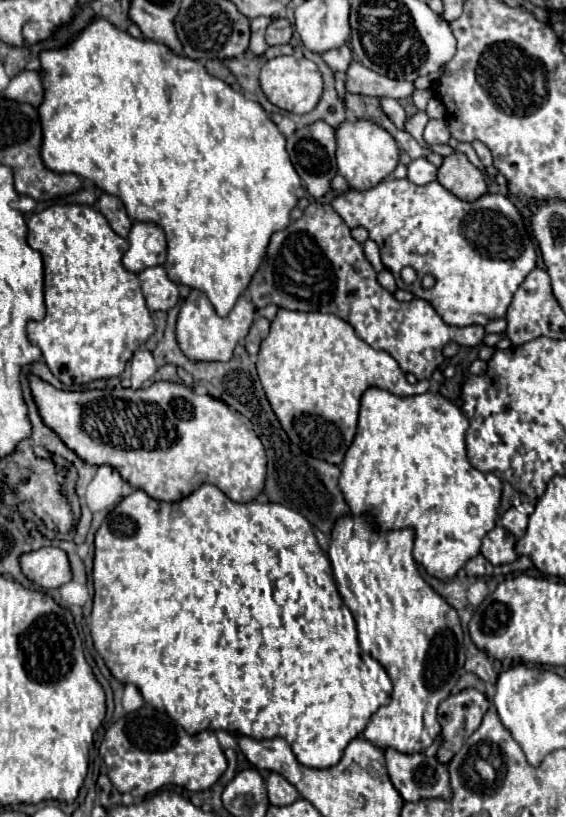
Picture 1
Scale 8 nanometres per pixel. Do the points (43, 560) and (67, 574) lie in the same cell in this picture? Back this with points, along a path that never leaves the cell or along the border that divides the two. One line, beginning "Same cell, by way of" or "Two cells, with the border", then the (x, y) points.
Same cell, by way of (56, 562)

